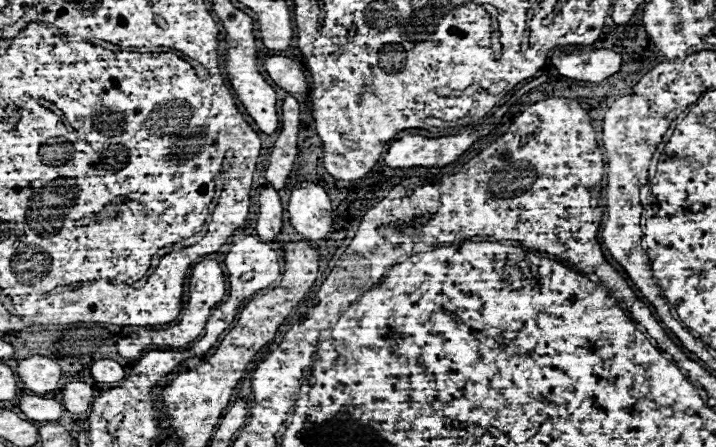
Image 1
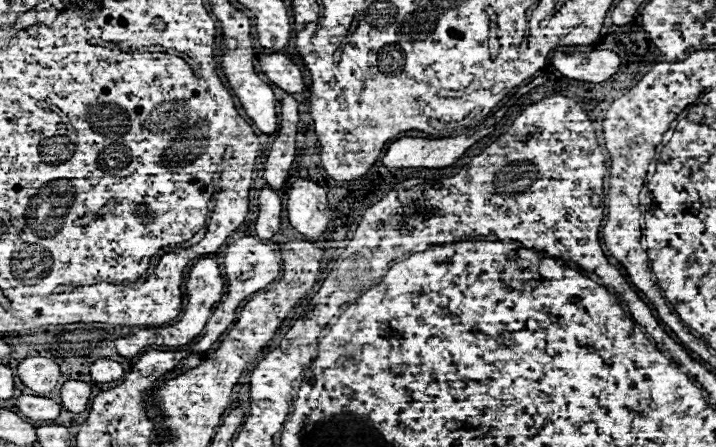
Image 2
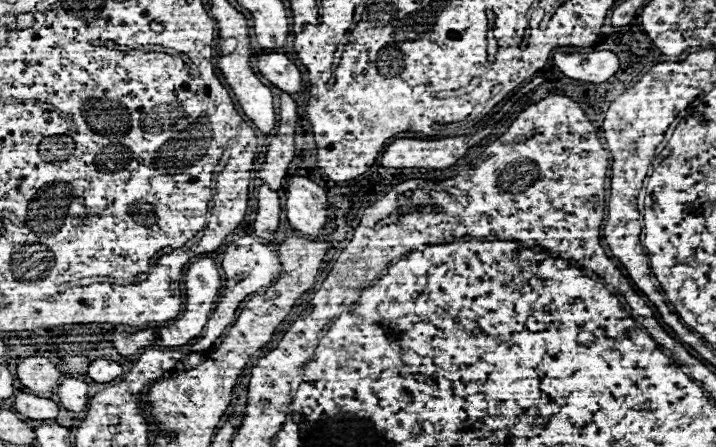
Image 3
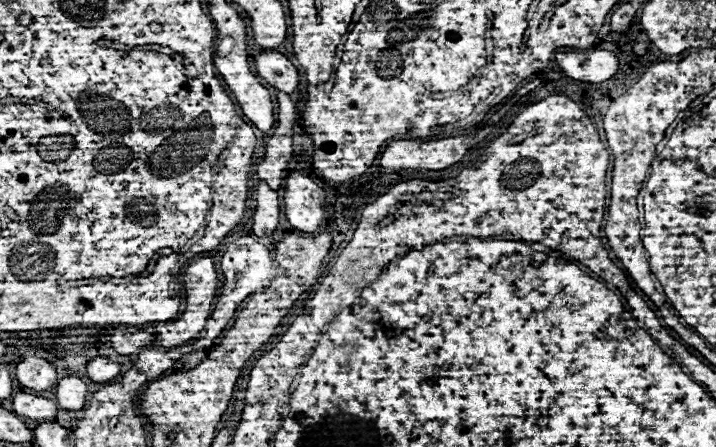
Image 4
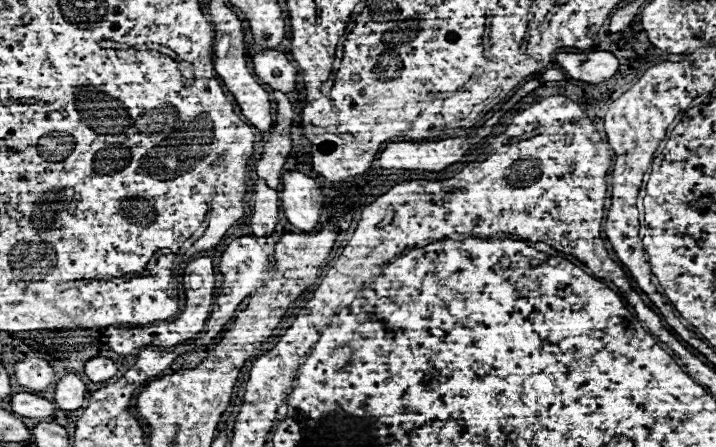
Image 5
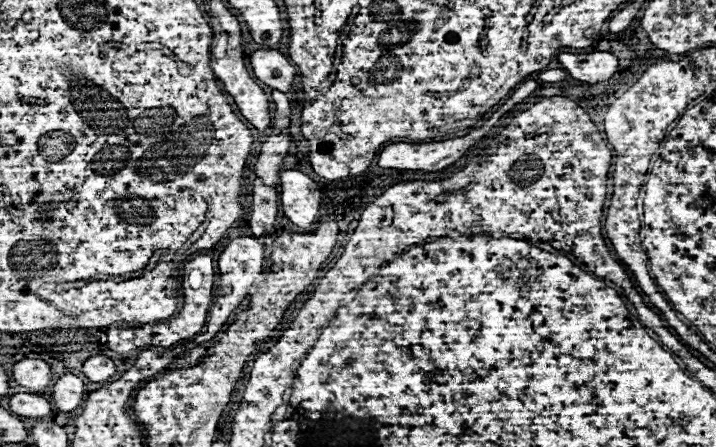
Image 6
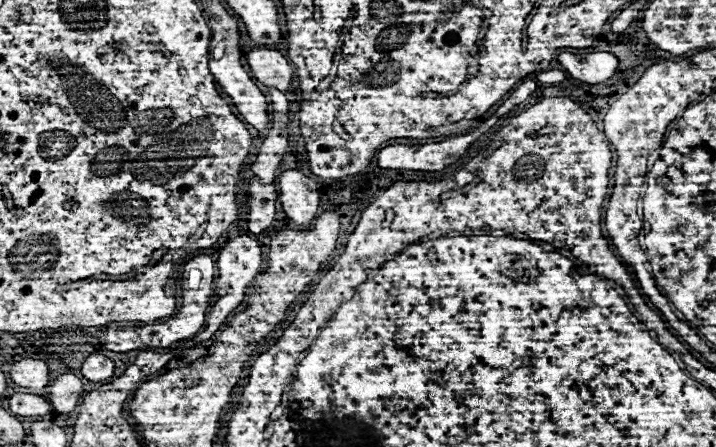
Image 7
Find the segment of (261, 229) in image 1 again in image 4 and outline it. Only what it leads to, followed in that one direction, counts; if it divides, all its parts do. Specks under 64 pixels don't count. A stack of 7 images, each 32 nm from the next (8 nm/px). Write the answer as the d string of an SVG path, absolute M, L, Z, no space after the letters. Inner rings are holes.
M260 182L256 188L256 212L254 212L254 224L252 230L256 236L270 236L278 226L278 214L280 214L280 200L276 190L268 188L268 184Z

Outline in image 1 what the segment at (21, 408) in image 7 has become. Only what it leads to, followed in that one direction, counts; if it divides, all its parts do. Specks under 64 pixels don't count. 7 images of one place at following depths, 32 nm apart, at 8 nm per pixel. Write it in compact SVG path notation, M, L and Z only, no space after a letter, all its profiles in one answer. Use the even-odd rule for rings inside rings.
M26 394L26 396L20 396L18 408L30 420L36 420L36 422L56 422L60 418L62 410L64 410L64 404L56 402L54 398Z

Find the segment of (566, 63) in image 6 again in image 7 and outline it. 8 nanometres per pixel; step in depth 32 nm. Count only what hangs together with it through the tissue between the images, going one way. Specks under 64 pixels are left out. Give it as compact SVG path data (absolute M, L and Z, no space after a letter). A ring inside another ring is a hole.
M562 52L558 56L558 62L572 78L588 84L606 82L618 68L618 58L612 56L610 52L590 52L590 54Z

